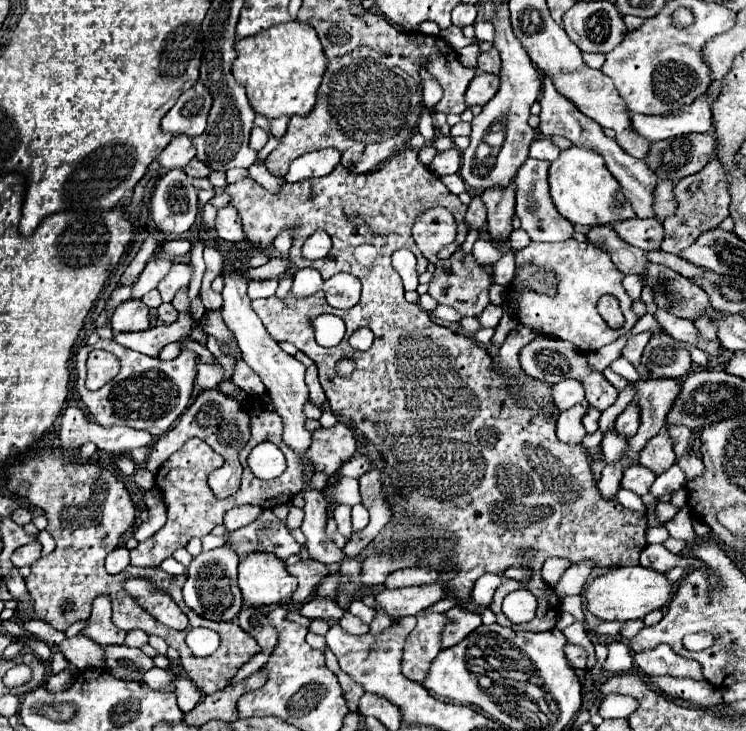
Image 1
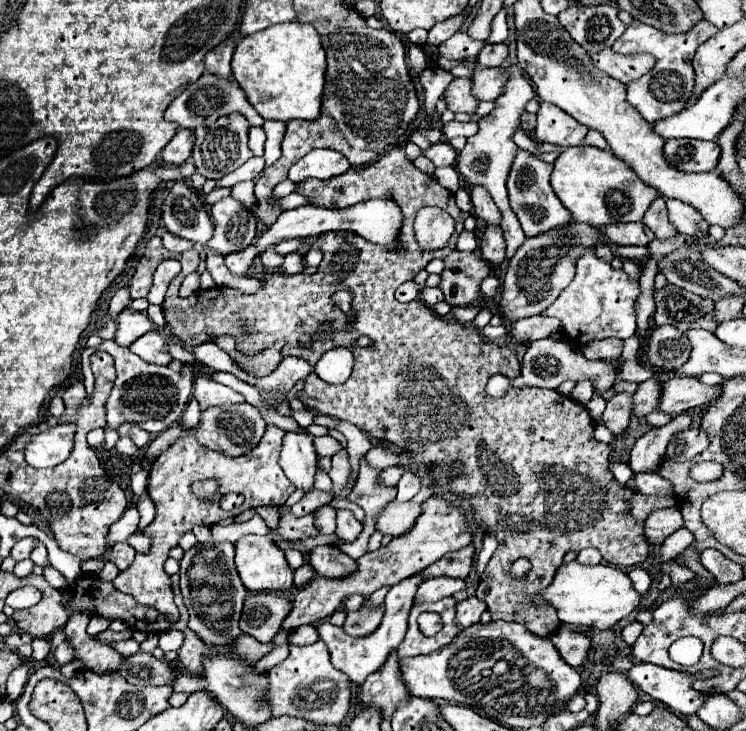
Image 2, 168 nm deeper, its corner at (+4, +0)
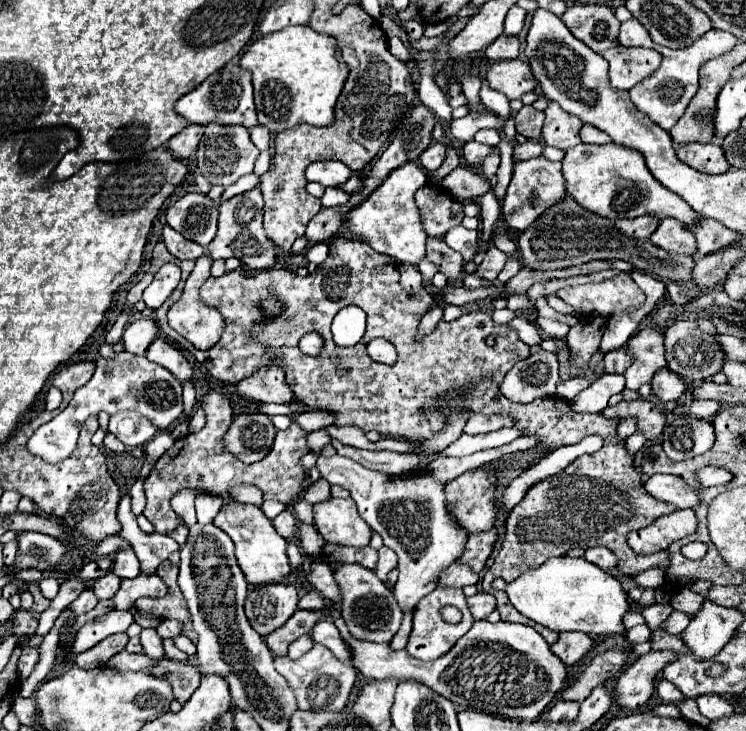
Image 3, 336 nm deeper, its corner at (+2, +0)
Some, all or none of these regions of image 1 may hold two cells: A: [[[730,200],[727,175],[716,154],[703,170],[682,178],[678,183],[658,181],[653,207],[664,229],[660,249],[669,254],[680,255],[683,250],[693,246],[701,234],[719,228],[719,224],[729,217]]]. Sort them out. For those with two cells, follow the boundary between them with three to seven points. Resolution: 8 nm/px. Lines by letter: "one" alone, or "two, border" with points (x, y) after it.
A: two, border (674, 184), (672, 192), (677, 202), (676, 209), (672, 215), (661, 221)

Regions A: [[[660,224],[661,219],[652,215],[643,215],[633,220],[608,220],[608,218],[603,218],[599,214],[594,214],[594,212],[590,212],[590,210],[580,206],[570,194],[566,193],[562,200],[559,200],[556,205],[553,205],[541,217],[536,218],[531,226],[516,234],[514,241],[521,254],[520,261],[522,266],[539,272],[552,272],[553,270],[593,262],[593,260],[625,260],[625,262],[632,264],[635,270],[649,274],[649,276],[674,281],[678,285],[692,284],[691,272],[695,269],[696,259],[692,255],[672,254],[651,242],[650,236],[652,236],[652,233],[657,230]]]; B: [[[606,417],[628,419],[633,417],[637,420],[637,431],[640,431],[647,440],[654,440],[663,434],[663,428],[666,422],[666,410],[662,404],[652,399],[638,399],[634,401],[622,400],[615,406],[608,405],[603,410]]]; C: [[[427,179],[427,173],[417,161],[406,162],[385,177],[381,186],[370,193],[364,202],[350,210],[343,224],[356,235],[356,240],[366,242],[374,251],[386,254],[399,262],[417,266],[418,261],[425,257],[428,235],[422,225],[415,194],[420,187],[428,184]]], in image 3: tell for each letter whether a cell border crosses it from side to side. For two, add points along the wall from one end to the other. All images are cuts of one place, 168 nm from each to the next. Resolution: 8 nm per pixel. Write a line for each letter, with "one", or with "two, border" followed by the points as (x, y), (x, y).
A: two, border (615, 221), (614, 225), (628, 236), (638, 239), (649, 239)
B: one
C: one

